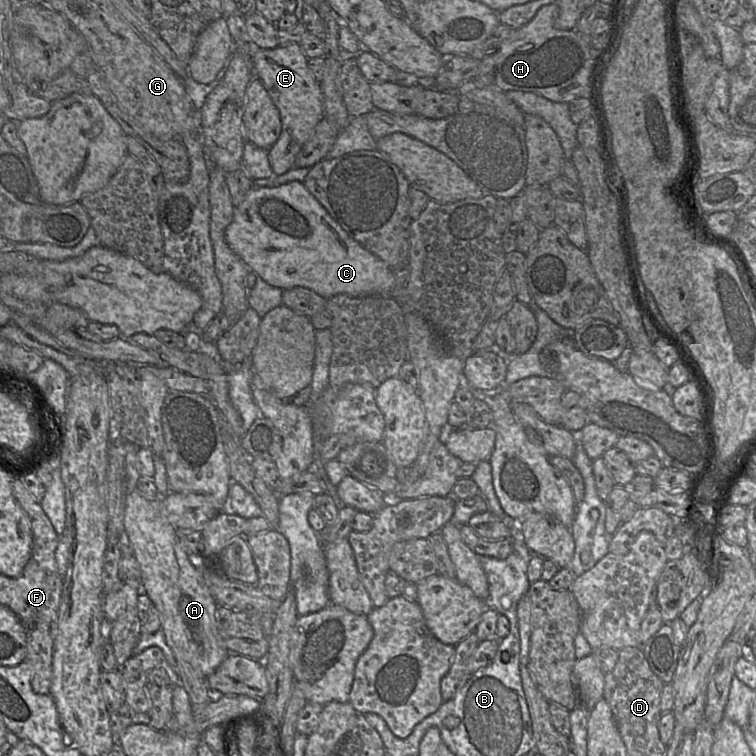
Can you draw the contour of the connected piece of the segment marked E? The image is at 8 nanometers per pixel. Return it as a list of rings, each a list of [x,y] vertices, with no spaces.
[[[297,43],[273,49],[254,49],[253,64],[255,77],[262,82],[280,113],[281,134],[268,150],[268,158],[274,175],[283,175],[294,168],[296,156],[324,117],[321,84],[308,68],[308,58]]]

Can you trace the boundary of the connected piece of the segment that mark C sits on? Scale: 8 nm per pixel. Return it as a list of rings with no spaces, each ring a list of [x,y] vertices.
[[[294,181],[277,187],[253,188],[244,200],[235,206],[233,219],[225,231],[225,239],[251,272],[283,291],[304,287],[329,299],[336,294],[352,297],[369,294],[389,295],[395,284],[392,268],[352,239],[308,191],[303,182]]]

